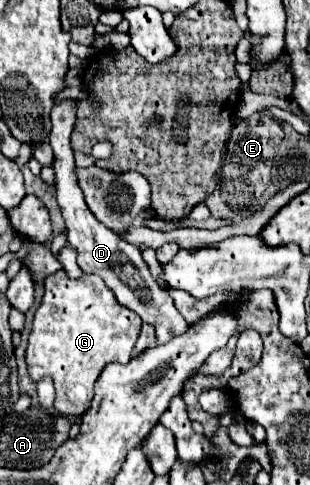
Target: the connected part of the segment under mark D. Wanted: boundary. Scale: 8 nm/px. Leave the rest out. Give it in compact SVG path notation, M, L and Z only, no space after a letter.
M62 100L52 108L52 132L50 132L50 144L54 148L54 170L56 170L54 186L56 186L58 206L68 226L68 244L78 252L78 266L82 272L100 276L122 306L136 312L146 324L154 326L156 344L160 346L170 338L184 334L184 330L188 330L188 324L182 318L182 314L176 310L168 288L162 288L152 278L148 264L144 262L144 258L140 258L140 248L124 242L118 234L112 234L112 230L102 226L102 222L98 222L96 218L92 218L92 212L88 210L84 202L84 194L76 182L76 174L74 174L76 164L70 148L70 134L76 122L76 104L78 100Z

